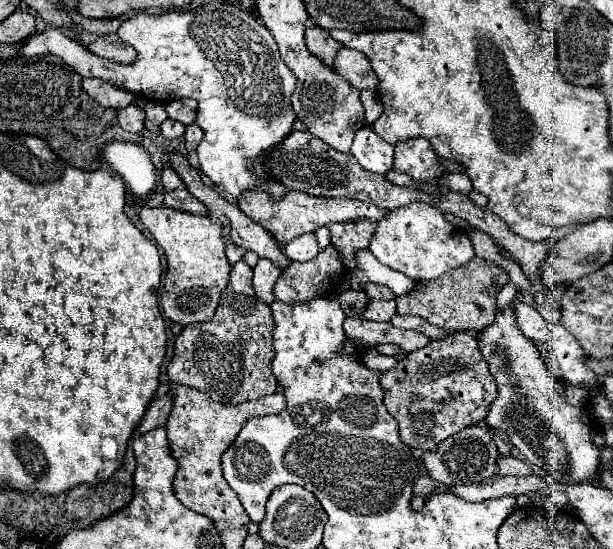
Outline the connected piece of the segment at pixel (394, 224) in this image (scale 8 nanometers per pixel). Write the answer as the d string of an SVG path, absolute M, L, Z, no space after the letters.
M408 204L404 208L390 210L388 216L378 222L370 250L382 264L406 274L412 280L440 278L448 270L468 264L468 260L474 256L468 234L462 228L446 222L444 214L426 204Z

